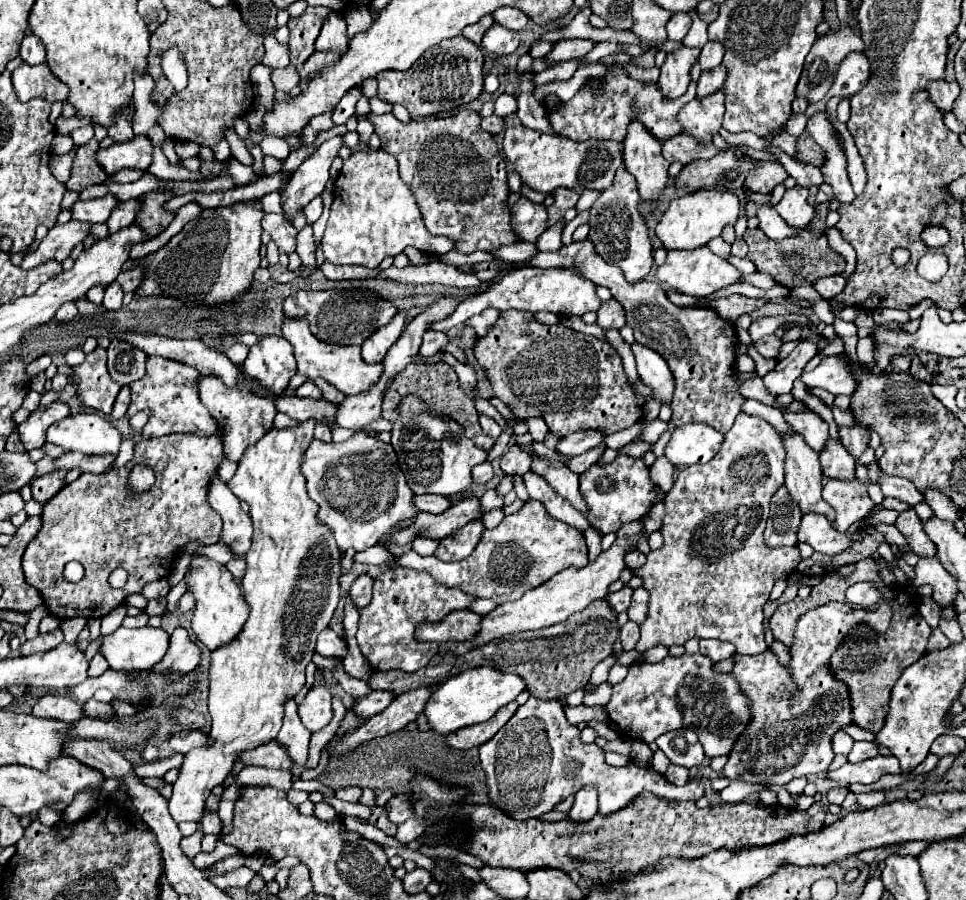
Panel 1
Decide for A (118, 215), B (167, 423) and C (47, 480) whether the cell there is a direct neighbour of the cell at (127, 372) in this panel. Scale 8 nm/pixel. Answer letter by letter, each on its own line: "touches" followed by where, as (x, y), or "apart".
A: apart
B: touches (144, 372)
C: apart

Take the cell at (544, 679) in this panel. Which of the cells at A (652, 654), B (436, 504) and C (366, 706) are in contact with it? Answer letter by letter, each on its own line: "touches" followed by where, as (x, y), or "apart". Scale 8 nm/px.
A: apart
B: apart
C: touches (385, 690)

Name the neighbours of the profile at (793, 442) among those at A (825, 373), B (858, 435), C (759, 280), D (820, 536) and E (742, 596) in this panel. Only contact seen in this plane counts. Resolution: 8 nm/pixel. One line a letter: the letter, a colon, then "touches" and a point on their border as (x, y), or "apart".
A: apart
B: apart
C: apart
D: touches (822, 514)
E: touches (784, 457)

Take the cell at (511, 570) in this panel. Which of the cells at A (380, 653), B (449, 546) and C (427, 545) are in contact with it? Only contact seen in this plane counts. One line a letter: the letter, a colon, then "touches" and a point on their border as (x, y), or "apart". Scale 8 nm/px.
A: touches (436, 580)
B: touches (463, 558)
C: touches (421, 554)

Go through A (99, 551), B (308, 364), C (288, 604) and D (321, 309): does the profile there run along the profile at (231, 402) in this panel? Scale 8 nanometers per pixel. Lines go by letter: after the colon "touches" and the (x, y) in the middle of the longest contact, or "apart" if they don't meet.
A: touches (222, 445)
B: apart
C: touches (254, 443)
D: apart

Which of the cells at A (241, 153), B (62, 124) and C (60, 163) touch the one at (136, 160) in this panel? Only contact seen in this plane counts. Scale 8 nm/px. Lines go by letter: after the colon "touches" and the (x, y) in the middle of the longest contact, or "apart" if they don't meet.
A: apart
B: apart
C: apart

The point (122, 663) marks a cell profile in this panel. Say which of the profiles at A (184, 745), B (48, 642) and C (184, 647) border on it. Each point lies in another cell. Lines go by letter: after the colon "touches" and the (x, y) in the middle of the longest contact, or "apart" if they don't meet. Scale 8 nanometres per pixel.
A: apart
B: apart
C: touches (163, 656)

